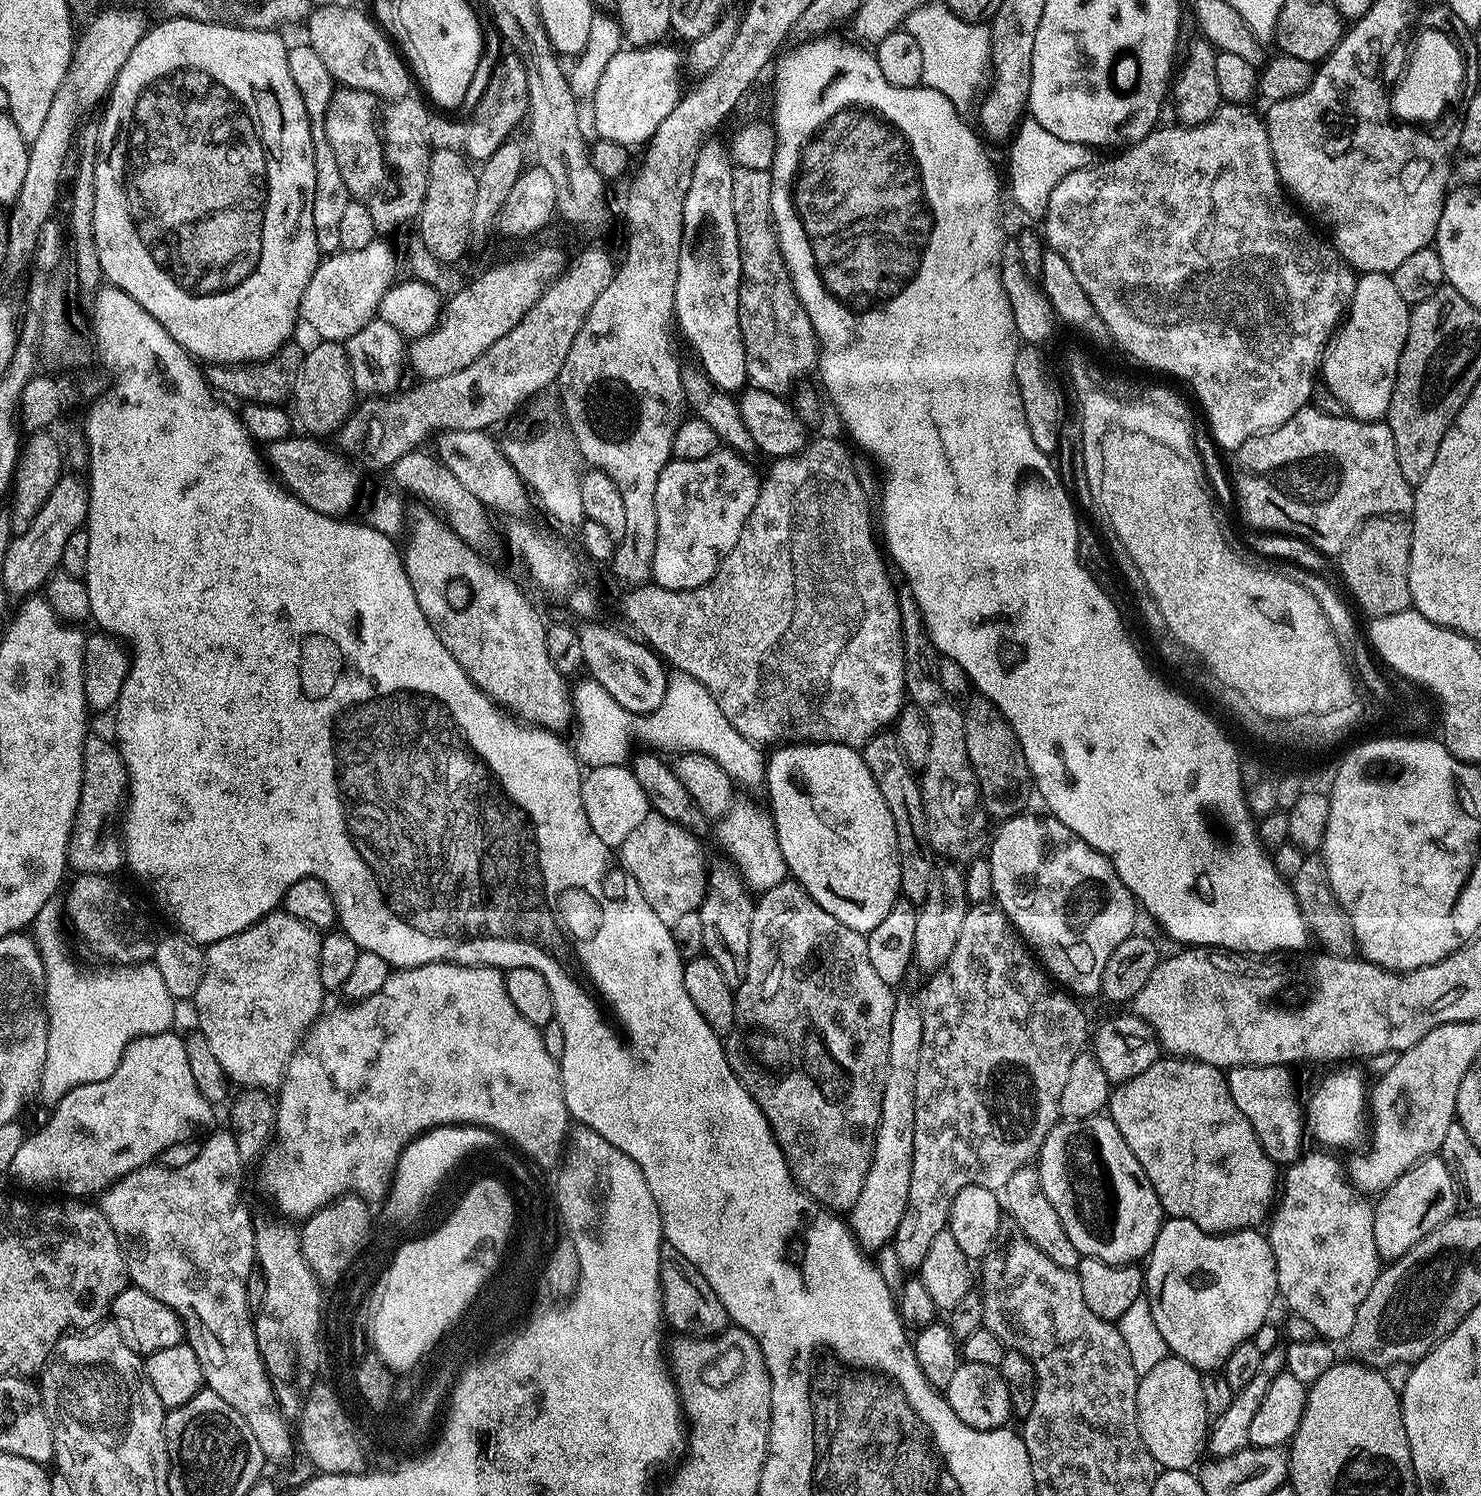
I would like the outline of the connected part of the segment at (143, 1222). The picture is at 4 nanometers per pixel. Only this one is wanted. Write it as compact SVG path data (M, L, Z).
M228 1130L216 1132L208 1141L206 1139L203 1141L198 1158L194 1158L194 1162L177 1168L165 1168L163 1164L153 1162L146 1168L134 1170L104 1189L99 1197L98 1207L110 1222L110 1226L120 1243L120 1249L124 1251L124 1261L128 1267L129 1281L135 1287L146 1290L146 1294L158 1298L158 1302L166 1302L166 1306L174 1309L180 1319L184 1321L186 1343L192 1347L194 1354L198 1354L207 1391L218 1394L218 1398L222 1398L222 1402L230 1402L230 1406L234 1406L234 1410L238 1410L238 1414L242 1414L242 1418L246 1418L246 1426L250 1426L250 1431L253 1432L254 1438L258 1442L258 1450L262 1450L264 1459L269 1465L284 1464L292 1456L294 1432L293 1429L292 1432L288 1429L288 1420L284 1417L287 1416L285 1409L281 1408L279 1400L276 1399L276 1392L272 1388L272 1379L268 1376L264 1359L258 1350L254 1312L248 1306L248 1279L256 1264L256 1228L254 1223L252 1224L251 1218L248 1217L247 1210L240 1205L240 1183L244 1180L244 1168L246 1168L246 1161L238 1154L235 1135Z

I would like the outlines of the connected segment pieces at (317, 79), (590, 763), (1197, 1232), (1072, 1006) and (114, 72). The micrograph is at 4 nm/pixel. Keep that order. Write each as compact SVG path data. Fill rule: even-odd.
M301 42L292 44L288 49L288 69L290 78L294 78L294 86L302 94L302 102L306 106L306 114L310 122L310 138L314 146L314 190L312 191L312 213L314 214L314 226L321 253L335 254L340 251L338 242L338 225L342 223L342 217L349 202L346 182L338 170L338 162L334 158L334 150L330 150L330 142L326 138L324 119L326 110L330 104L330 98L334 91L334 81L330 70L326 70L326 62L318 58L311 44Z
M673 671L668 678L666 698L662 698L662 706L658 706L658 710L648 713L647 716L633 716L631 712L627 712L625 708L618 706L618 702L614 702L614 698L610 698L610 694L606 694L606 690L602 690L602 686L597 680L591 678L583 679L577 679L575 681L577 684L574 684L570 692L574 724L575 727L580 727L576 734L574 751L576 759L580 761L581 765L594 769L610 766L611 764L624 764L629 759L628 751L632 748L632 740L628 737L628 723L632 722L633 734L641 736L652 747L649 749L673 748L673 753L676 754L685 752L706 754L710 758L714 758L714 762L718 762L718 766L722 766L722 770L726 770L726 774L732 777L733 781L736 781L739 785L742 783L756 786L765 783L765 753L760 753L763 751L757 745L746 739L742 734L738 734L738 730L734 730L734 726L730 726L726 714L722 714L722 710L718 710L718 702L714 702L714 698L708 693L706 686L702 686L702 682L690 678L690 674Z
M1165 1219L1160 1226L1160 1233L1154 1242L1152 1251L1146 1257L1146 1271L1144 1272L1144 1287L1146 1295L1150 1302L1150 1314L1154 1314L1154 1322L1158 1326L1158 1334L1162 1334L1162 1338L1166 1338L1166 1346L1169 1353L1188 1362L1201 1374L1212 1374L1217 1370L1223 1369L1226 1358L1230 1358L1230 1354L1234 1354L1234 1349L1242 1346L1242 1342L1253 1339L1255 1337L1258 1326L1269 1323L1272 1312L1272 1303L1278 1300L1278 1289L1276 1287L1276 1263L1274 1262L1274 1254L1270 1250L1270 1242L1267 1235L1263 1231L1255 1228L1243 1228L1241 1232L1226 1232L1223 1234L1213 1234L1204 1232L1198 1226L1194 1226L1194 1222L1189 1220Z
M973 903L968 909L966 918L962 918L962 930L958 933L958 943L950 953L950 958L931 975L932 982L922 999L922 1059L918 1062L918 1086L916 1087L916 1105L914 1106L914 1162L910 1170L910 1194L906 1202L906 1214L902 1214L902 1222L898 1222L898 1230L890 1247L898 1254L898 1262L906 1270L919 1270L922 1262L926 1262L926 1254L934 1237L948 1227L950 1206L958 1194L971 1184L980 1184L984 1188L1002 1190L1014 1170L1031 1165L1039 1157L1040 1148L1046 1142L1046 1134L1061 1119L1060 1099L1066 1086L1066 1077L1070 1074L1070 1066L1074 1066L1074 1058L1085 1051L1090 1040L1088 1020L1084 1012L1075 1004L1077 1001L1061 985L1057 984L1044 971L1039 959L1024 943L1016 927L1008 921L1008 915L995 903Z
M114 8L110 12L104 12L96 16L88 24L84 33L79 33L72 49L72 61L66 70L66 76L62 78L62 84L58 86L58 92L54 94L54 100L50 102L50 110L46 113L46 122L42 122L42 130L30 142L28 150L29 162L27 163L26 178L23 179L22 188L19 190L15 200L11 201L12 214L7 215L9 226L9 257L28 256L31 257L40 242L40 228L48 220L53 219L52 211L56 208L56 199L60 196L60 179L66 176L64 162L69 159L71 150L74 148L74 137L81 127L84 115L112 91L116 83L120 68L126 66L126 58L130 58L130 50L138 46L138 42L144 37L146 31L146 16L143 11L131 12L128 8Z

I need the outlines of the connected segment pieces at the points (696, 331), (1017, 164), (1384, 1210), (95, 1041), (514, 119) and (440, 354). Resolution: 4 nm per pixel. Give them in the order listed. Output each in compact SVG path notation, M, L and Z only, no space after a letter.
M716 136L707 137L702 142L696 157L694 168L690 174L690 188L686 190L684 209L682 210L682 246L678 258L678 282L676 283L676 306L674 309L675 323L680 323L684 336L688 339L690 347L696 351L699 367L707 376L718 385L722 391L736 394L749 383L748 369L746 367L746 332L742 327L742 297L740 294L740 244L736 241L736 215L734 214L734 198L732 197L732 177L730 175L730 160L727 156L728 148L716 139Z
M1025 118L1020 121L1020 127L1016 130L1010 141L1012 153L1008 156L1008 180L1006 176L1006 184L1012 187L1012 200L1025 212L1028 216L1036 216L1043 218L1048 209L1050 202L1050 190L1054 190L1054 186L1058 186L1058 182L1062 182L1062 178L1066 178L1066 174L1070 174L1074 170L1082 170L1089 168L1094 162L1093 149L1087 144L1079 144L1078 142L1062 142L1062 138L1054 138L1054 134L1050 134L1050 130L1046 130L1034 119Z
M1439 1155L1427 1156L1410 1170L1406 1170L1406 1174L1398 1177L1389 1188L1379 1193L1377 1200L1380 1201L1375 1201L1374 1204L1374 1246L1378 1246L1381 1261L1391 1262L1399 1256L1405 1256L1414 1245L1422 1242L1422 1238L1426 1238L1426 1234L1430 1234L1430 1230L1442 1226L1442 1222L1452 1217L1457 1211L1458 1189L1452 1181L1446 1162L1442 1162Z
M37 919L36 947L44 963L44 1003L48 1009L48 1041L44 1073L40 1075L38 1096L55 1106L70 1090L90 1082L102 1082L118 1070L122 1054L131 1040L169 1031L176 1016L177 1001L166 990L155 963L137 962L131 966L106 966L95 972L83 968L64 949L60 924Z
M508 52L489 78L484 93L476 104L478 114L467 125L465 153L477 161L484 161L498 146L505 143L515 132L518 124L525 121L528 110L528 91L526 90L526 70L516 53Z
M536 248L529 256L494 265L489 272L481 274L480 280L466 285L449 300L447 297L439 324L428 336L411 341L406 352L411 369L413 366L420 378L433 380L470 366L478 354L490 350L502 334L510 334L518 326L522 317L564 273L565 267L566 255L560 248Z

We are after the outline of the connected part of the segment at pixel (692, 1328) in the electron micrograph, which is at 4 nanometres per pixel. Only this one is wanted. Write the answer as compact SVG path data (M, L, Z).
M667 1242L660 1246L660 1298L662 1301L662 1316L665 1321L668 1320L677 1328L678 1331L694 1338L707 1338L716 1336L729 1327L728 1311L726 1306L710 1290L710 1282L702 1278L698 1266L690 1262L674 1246Z

